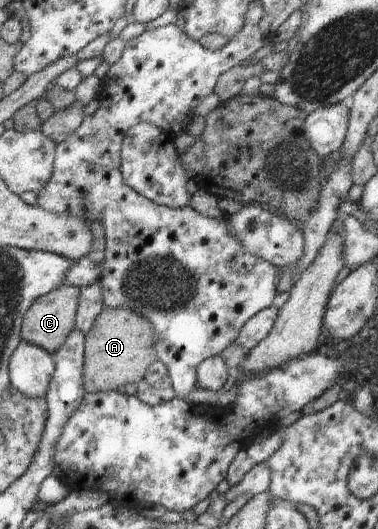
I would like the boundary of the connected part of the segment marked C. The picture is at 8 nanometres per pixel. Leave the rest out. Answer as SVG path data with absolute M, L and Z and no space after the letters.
M64 284L55 291L38 297L26 311L21 326L21 340L42 347L53 355L75 329L75 314L80 291L78 287Z

